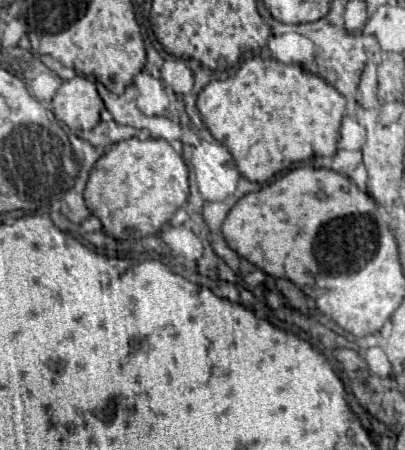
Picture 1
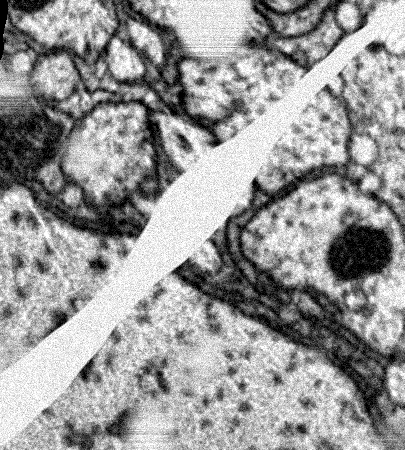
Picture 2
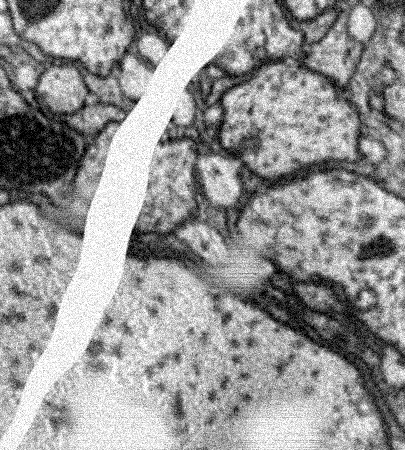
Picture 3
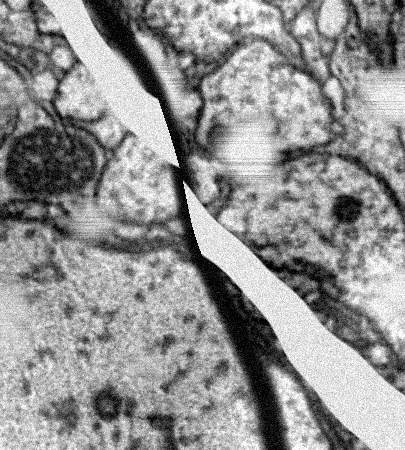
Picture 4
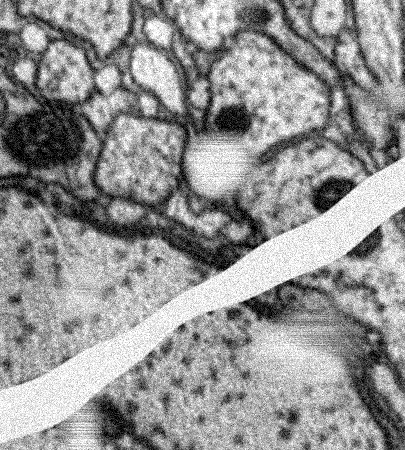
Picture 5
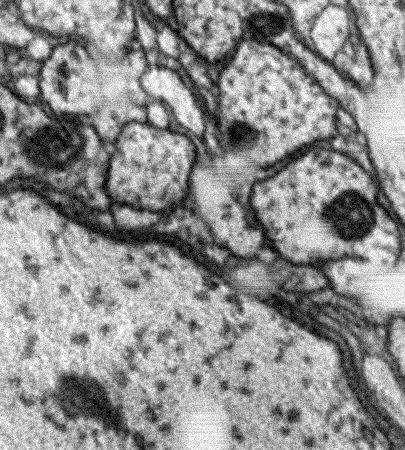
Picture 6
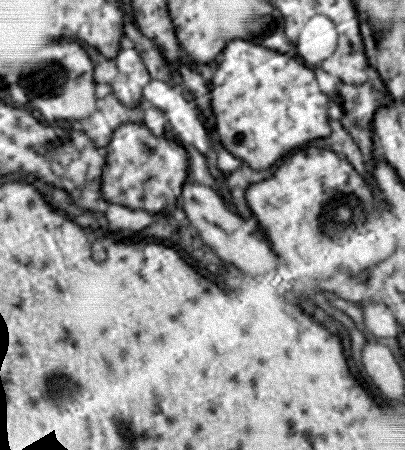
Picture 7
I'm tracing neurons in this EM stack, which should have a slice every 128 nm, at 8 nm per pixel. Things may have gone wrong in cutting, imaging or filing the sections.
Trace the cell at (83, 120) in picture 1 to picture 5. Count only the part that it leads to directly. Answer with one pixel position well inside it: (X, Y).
(64, 76)

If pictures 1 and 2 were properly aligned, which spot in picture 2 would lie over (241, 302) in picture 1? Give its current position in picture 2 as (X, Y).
(255, 317)

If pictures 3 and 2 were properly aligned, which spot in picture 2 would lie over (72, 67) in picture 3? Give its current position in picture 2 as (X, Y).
(63, 51)

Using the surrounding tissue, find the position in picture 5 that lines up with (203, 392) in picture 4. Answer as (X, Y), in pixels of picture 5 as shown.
(194, 404)

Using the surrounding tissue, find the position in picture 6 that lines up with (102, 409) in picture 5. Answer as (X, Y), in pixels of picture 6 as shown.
(92, 390)

